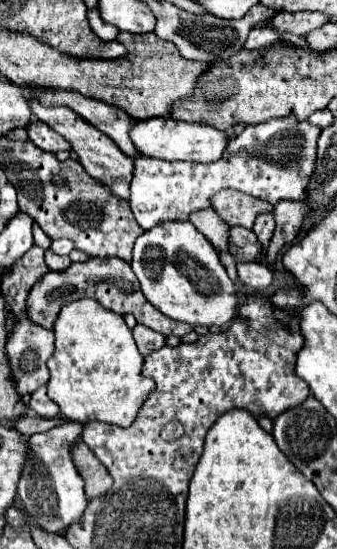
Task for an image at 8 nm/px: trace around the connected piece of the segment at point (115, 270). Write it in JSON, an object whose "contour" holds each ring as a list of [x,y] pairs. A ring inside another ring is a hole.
{"contour":[[[90,258],[88,262],[72,264],[68,270],[44,274],[32,286],[32,290],[28,294],[26,316],[28,316],[28,320],[32,320],[44,328],[52,328],[58,318],[60,308],[74,300],[80,300],[80,298],[94,298],[104,308],[108,308],[116,314],[122,314],[122,316],[134,314],[138,324],[144,324],[164,336],[170,336],[170,334],[184,336],[194,330],[194,326],[190,326],[190,324],[174,322],[172,318],[162,318],[162,314],[158,314],[158,310],[154,310],[154,306],[150,306],[150,302],[146,302],[146,298],[142,298],[142,290],[138,290],[138,278],[134,276],[130,264],[122,262],[120,258]]]}

